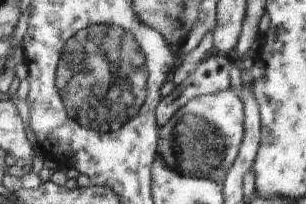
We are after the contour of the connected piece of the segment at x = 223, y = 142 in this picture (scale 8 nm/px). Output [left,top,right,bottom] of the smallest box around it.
[159,88,244,181]

